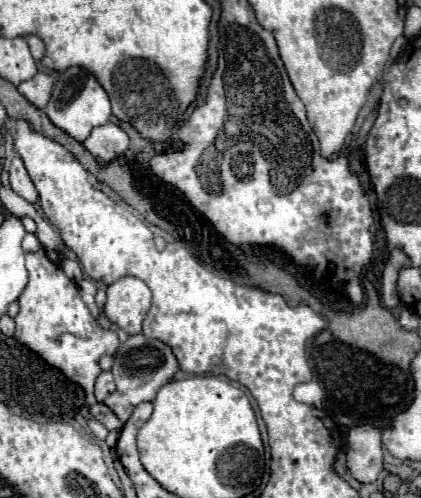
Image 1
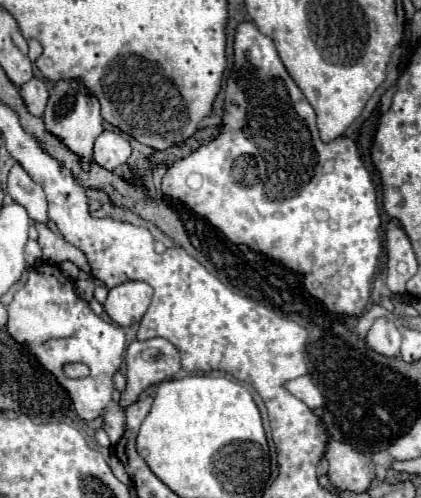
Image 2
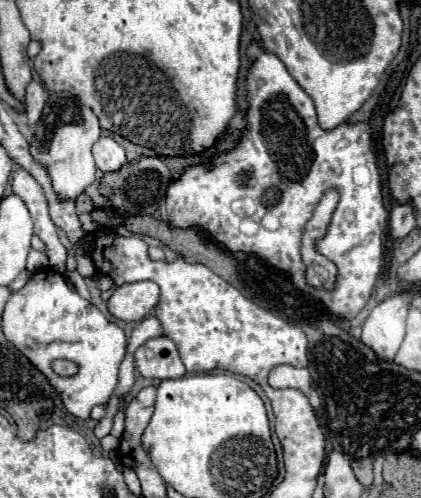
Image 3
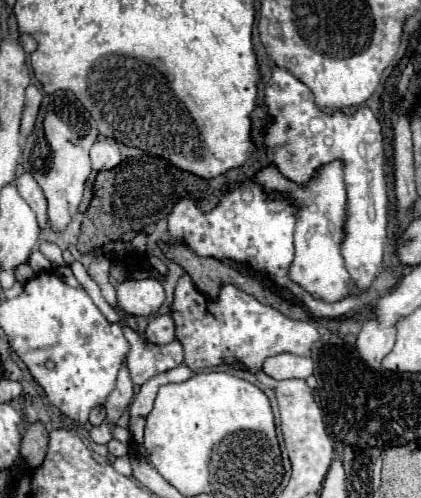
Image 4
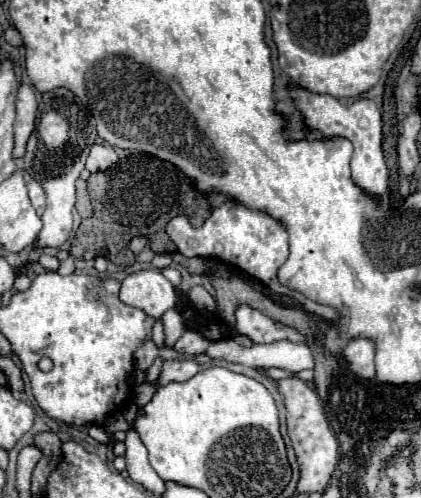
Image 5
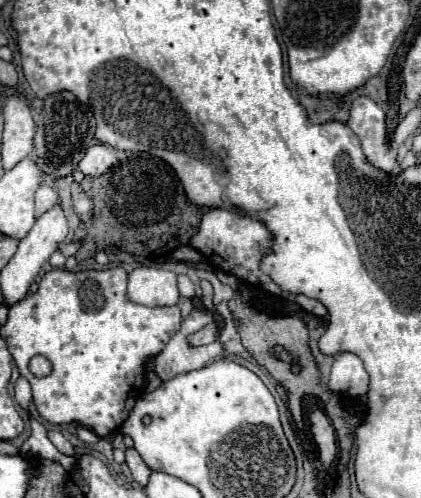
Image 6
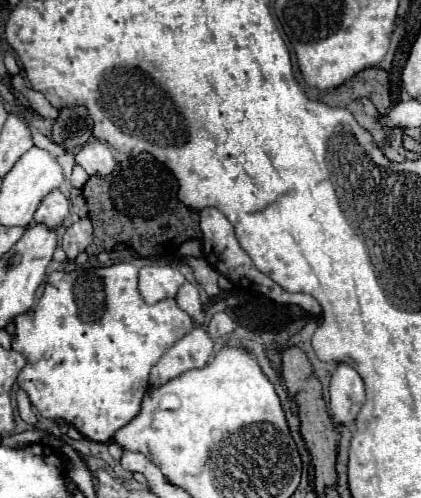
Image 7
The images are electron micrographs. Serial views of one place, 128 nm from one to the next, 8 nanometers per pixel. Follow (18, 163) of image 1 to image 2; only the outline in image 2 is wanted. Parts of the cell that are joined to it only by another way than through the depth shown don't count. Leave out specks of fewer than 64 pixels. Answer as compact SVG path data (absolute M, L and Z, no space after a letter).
M14 164L8 174L8 194L14 202L22 204L30 218L40 224L48 224L46 194L38 182L34 182L20 164Z

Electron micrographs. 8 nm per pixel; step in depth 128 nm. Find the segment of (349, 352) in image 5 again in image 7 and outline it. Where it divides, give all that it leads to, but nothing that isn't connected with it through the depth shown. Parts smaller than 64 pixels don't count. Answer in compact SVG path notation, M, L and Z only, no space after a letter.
M338 364L330 380L330 408L334 420L342 426L352 424L362 404L364 404L364 382L360 374L348 364Z

